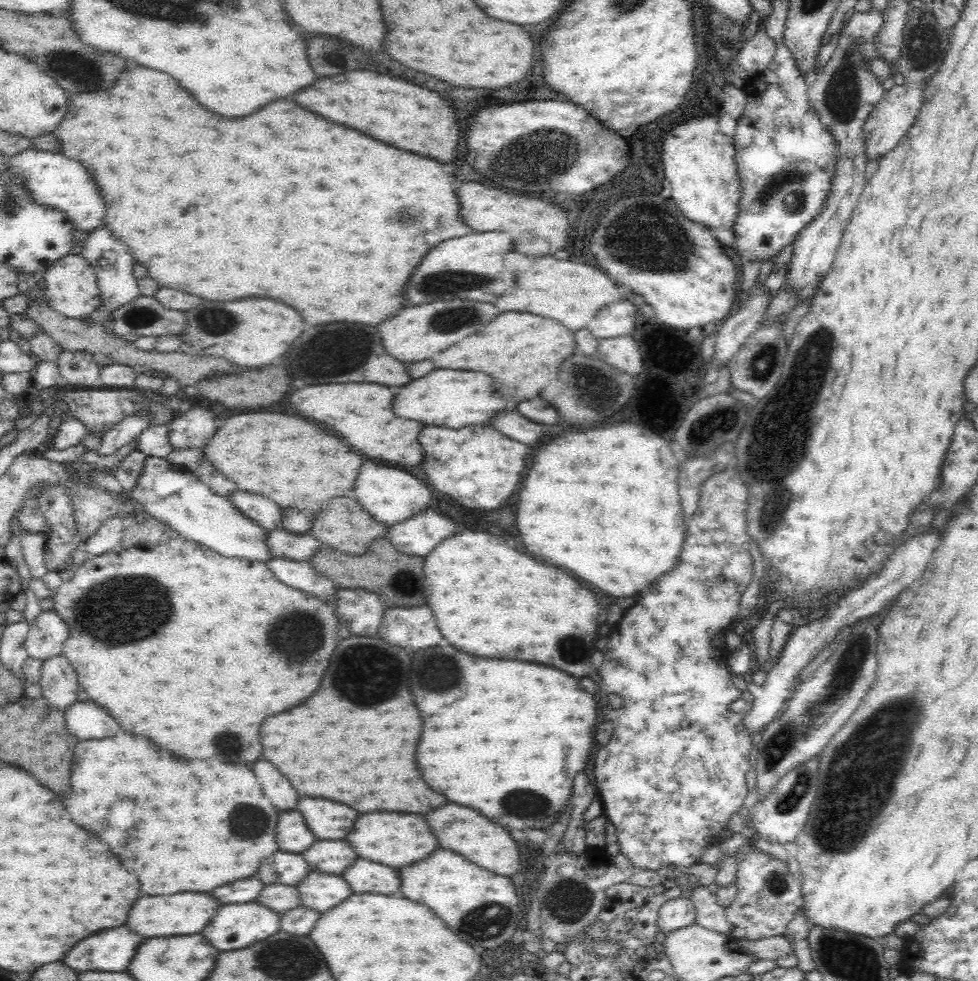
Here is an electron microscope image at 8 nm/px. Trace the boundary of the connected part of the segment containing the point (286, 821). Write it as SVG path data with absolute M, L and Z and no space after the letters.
M296 810L282 812L277 822L276 844L282 852L301 854L317 841L314 833L306 828L302 814L298 814Z

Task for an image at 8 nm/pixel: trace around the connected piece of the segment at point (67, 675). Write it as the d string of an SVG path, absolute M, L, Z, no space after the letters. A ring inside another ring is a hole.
M61 654L42 661L38 683L41 696L61 711L76 702L78 679L70 663Z

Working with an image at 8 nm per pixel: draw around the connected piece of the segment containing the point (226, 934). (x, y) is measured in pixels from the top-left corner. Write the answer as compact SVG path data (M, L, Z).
M256 901L244 902L242 904L228 904L220 906L218 914L210 920L210 924L202 930L202 936L220 952L228 950L240 950L254 942L269 938L272 934L280 931L279 913L272 909L258 904Z

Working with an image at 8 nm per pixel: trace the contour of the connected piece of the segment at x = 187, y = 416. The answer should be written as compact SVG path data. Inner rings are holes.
M191 408L183 415L177 416L168 428L168 441L172 450L198 449L214 436L216 418L204 408Z

